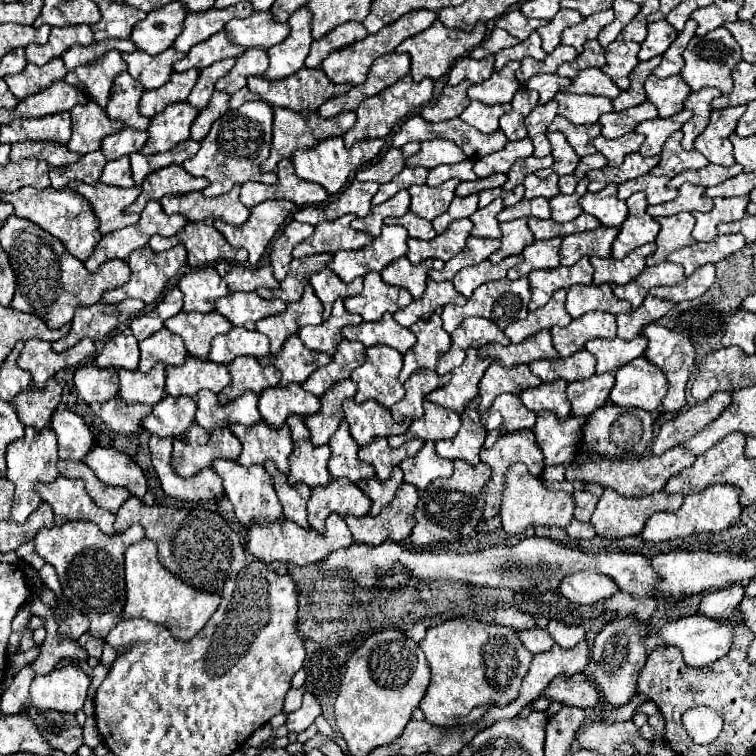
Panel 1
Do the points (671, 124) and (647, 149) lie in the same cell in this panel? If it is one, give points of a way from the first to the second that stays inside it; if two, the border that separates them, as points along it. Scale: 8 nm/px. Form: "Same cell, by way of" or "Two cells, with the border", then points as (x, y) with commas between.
Same cell, by way of (657, 134)

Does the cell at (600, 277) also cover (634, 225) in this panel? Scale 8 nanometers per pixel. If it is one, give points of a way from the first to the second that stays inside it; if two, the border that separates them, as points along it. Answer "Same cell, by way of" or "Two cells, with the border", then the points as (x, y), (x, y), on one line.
Two cells, with the border (611, 256), (614, 259), (620, 260), (630, 251), (646, 243), (655, 242)

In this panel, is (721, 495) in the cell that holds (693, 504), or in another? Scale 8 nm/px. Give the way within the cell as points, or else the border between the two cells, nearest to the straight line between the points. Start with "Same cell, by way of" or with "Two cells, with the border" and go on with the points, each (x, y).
Same cell, by way of (708, 505)

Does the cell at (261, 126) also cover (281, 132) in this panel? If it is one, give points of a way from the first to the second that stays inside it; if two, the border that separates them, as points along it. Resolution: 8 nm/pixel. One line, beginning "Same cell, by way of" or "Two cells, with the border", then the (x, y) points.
Two cells, with the border (272, 106), (273, 125), (271, 149), (269, 157), (260, 165), (260, 171), (264, 173), (275, 172)

